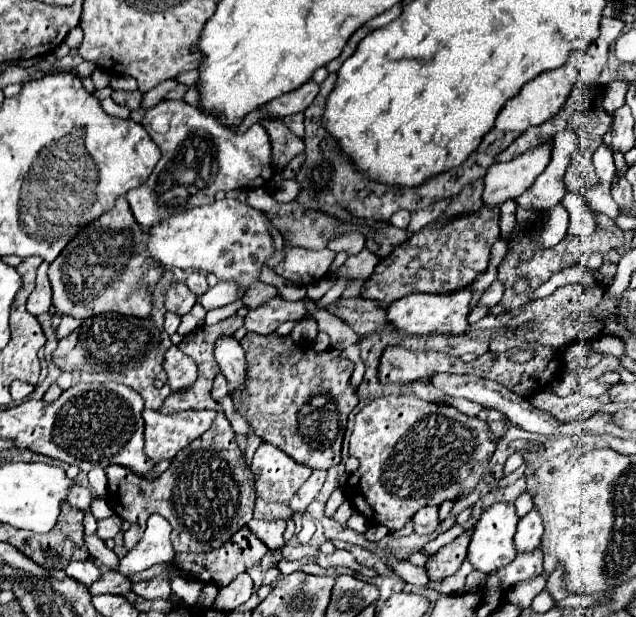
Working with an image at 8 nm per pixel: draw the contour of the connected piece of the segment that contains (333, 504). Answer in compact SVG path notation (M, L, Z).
M342 488L336 489L326 503L324 514L328 517L332 517L339 506L346 501L347 497Z

